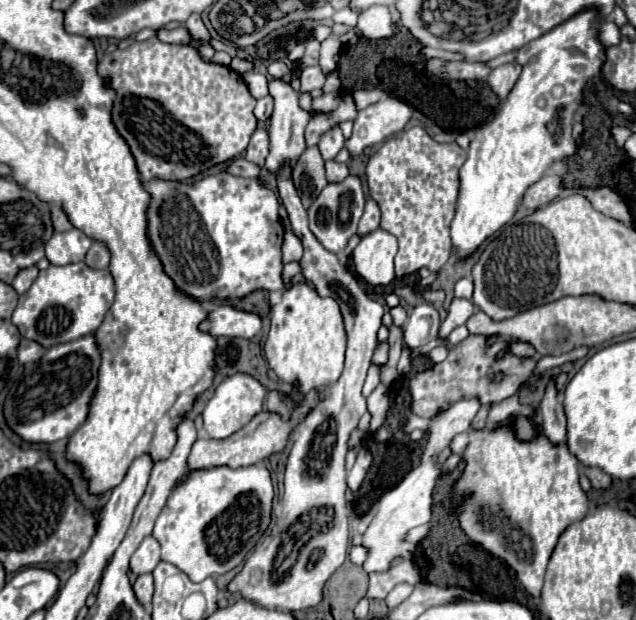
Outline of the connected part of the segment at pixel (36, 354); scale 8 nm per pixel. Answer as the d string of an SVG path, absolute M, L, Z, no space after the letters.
M21 339L21 345L19 345L19 361L25 365L25 363L33 363L33 361L39 361L43 357L45 349L41 345L37 345L35 341L29 341L29 339Z

